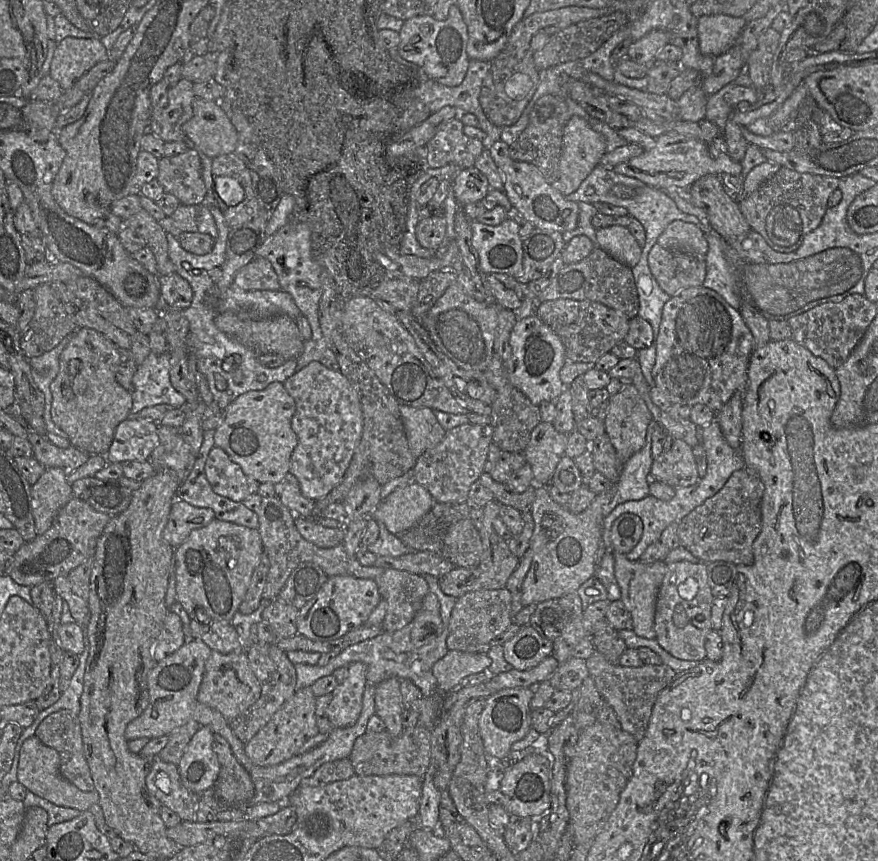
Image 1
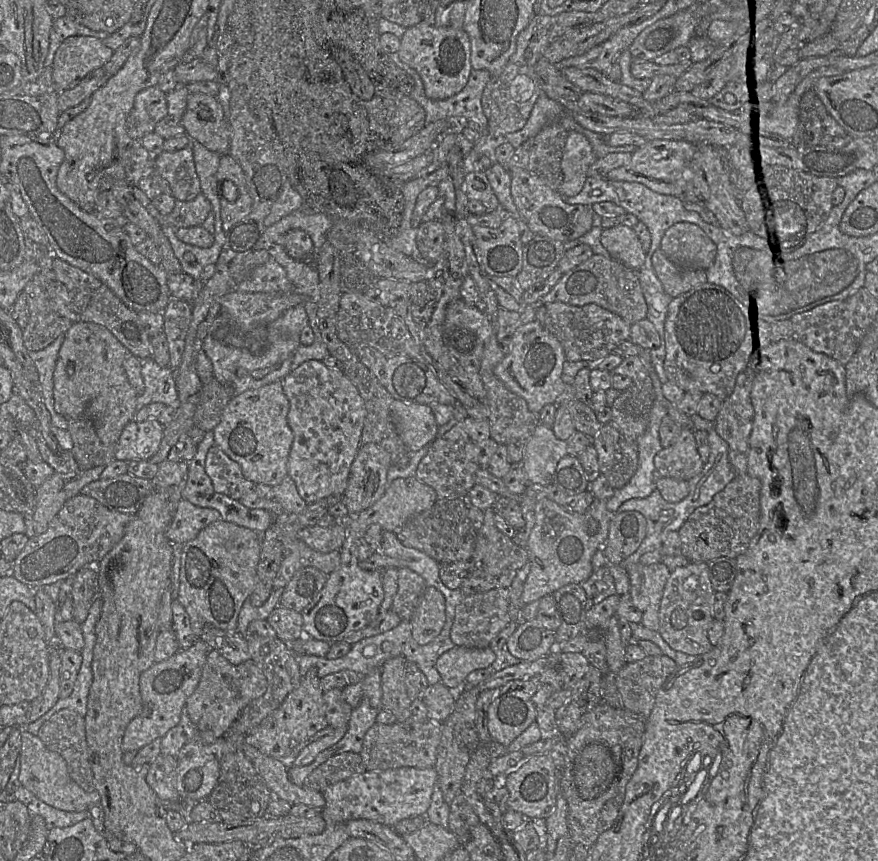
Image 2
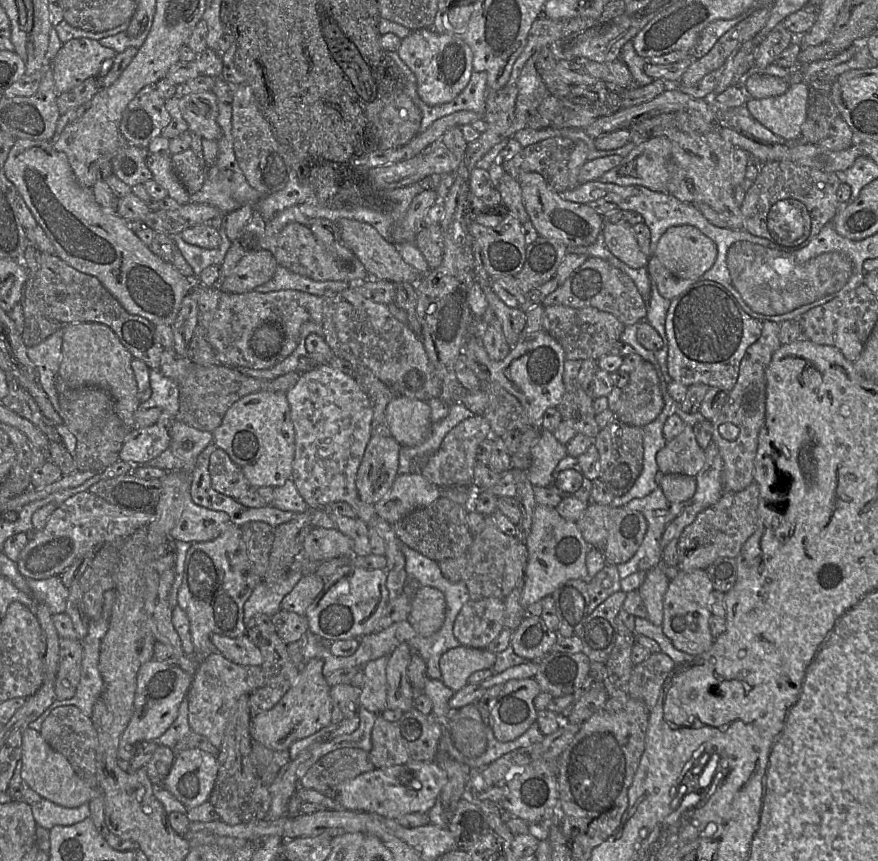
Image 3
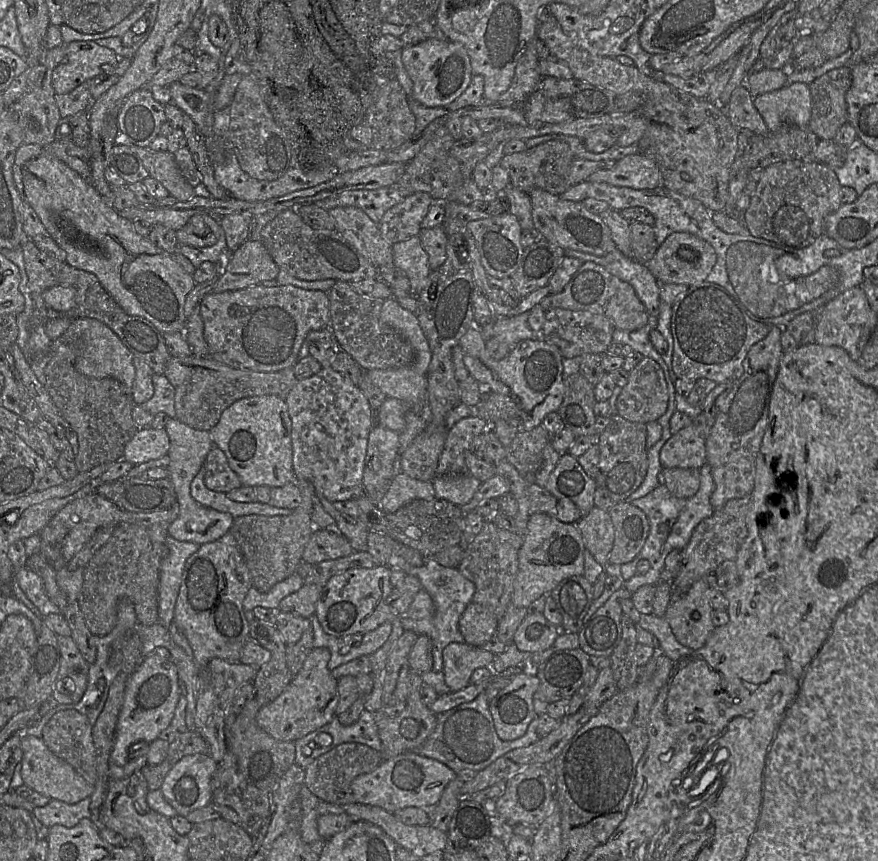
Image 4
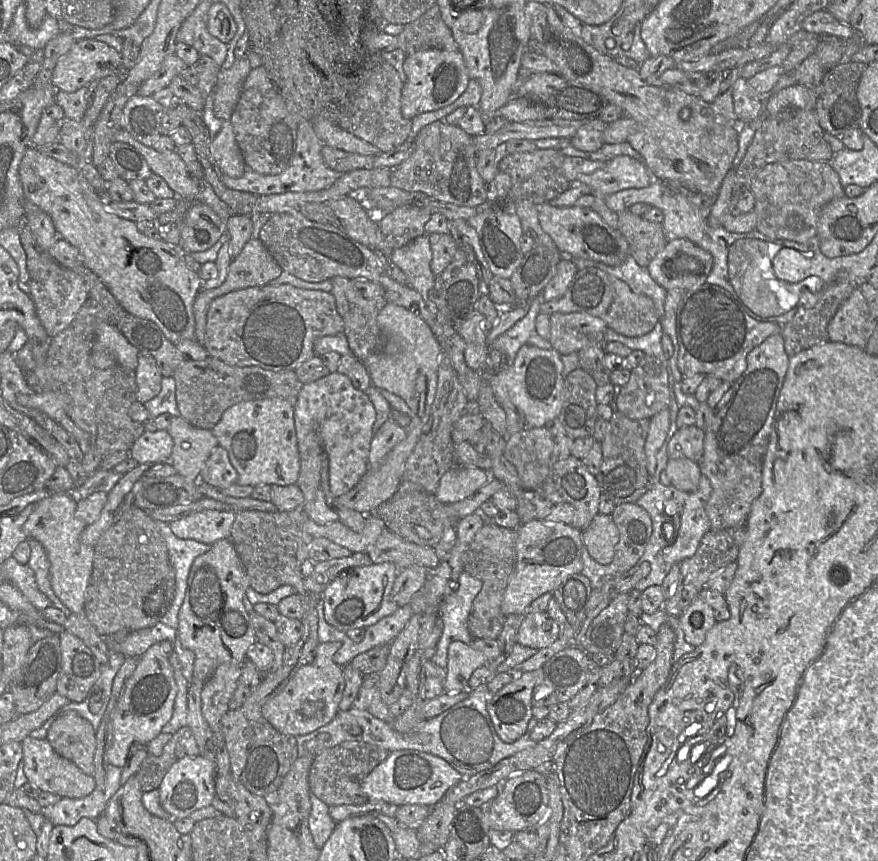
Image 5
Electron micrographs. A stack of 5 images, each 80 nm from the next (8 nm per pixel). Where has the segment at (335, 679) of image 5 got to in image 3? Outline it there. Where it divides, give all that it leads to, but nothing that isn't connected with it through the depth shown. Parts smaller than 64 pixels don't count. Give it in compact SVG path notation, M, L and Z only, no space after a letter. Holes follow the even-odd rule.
M312 658L306 662L291 688L271 709L253 717L250 733L253 741L257 741L273 751L289 749L290 746L303 738L313 735L331 722L332 701L331 687L322 673L324 660Z

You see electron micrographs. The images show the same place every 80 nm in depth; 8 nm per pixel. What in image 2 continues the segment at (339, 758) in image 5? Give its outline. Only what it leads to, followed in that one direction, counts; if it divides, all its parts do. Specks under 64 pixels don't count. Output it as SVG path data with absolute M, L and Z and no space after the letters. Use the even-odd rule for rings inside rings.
M343 752L319 765L303 782L303 787L323 791L327 787L366 771L359 753Z

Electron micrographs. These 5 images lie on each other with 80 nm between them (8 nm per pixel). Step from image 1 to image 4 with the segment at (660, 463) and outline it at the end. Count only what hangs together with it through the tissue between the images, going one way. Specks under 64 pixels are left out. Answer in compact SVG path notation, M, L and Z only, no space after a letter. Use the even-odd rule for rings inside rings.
M688 425L672 435L660 450L663 468L696 468L706 463L705 439Z

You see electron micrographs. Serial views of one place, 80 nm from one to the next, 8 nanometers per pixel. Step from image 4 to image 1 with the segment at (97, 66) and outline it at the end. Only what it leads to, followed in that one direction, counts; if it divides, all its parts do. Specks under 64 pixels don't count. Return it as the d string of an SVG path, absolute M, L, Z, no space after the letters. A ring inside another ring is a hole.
M66 37L57 43L49 75L59 83L63 91L68 90L108 55L109 50L101 40Z

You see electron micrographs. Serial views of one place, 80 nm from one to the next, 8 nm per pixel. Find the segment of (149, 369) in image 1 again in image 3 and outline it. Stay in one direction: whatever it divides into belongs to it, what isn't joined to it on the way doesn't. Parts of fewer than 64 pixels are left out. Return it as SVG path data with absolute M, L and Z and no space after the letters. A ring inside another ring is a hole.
M150 369L151 397L140 403L142 409L159 407L176 417L179 412L179 387L177 383L164 376L160 370Z

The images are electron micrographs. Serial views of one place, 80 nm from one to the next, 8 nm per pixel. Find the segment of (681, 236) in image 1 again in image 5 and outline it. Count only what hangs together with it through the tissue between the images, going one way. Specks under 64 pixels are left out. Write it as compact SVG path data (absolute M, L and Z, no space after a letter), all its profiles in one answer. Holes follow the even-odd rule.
M686 238L671 239L647 266L653 280L667 291L697 288L713 268L710 252Z

